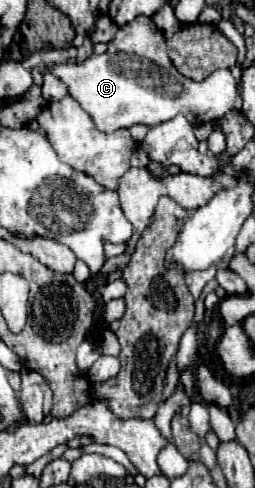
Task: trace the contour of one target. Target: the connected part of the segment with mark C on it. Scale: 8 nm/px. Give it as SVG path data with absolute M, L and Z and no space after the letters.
M135 18L123 26L113 42L109 42L109 50L105 54L93 54L81 64L55 64L45 68L43 74L53 74L65 82L69 94L93 118L101 132L115 132L135 124L157 126L177 114L185 114L185 118L197 126L223 118L235 108L237 98L235 80L229 70L215 70L203 82L193 82L191 78L181 76L167 56L161 30L157 30L149 18Z

